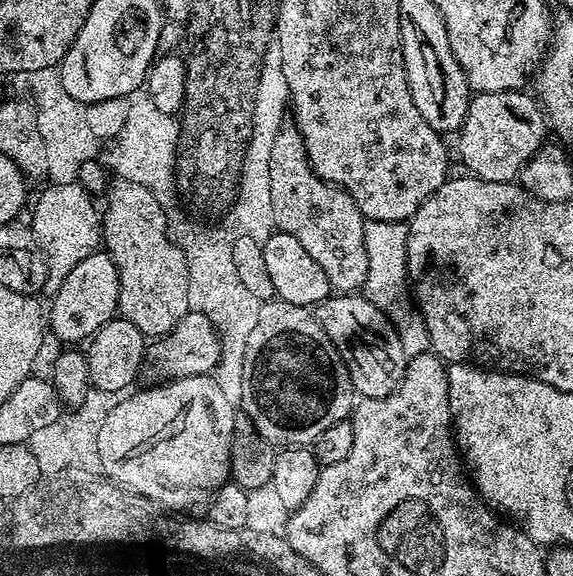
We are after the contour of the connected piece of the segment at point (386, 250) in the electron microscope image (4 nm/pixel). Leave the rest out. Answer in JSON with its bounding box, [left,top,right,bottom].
[364,222,430,359]

